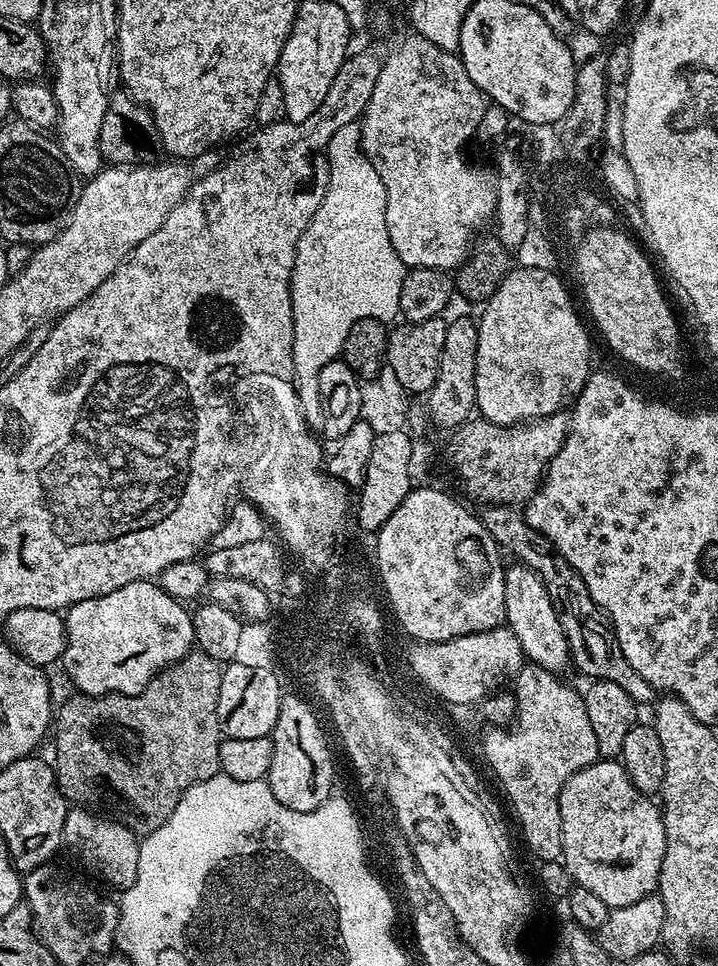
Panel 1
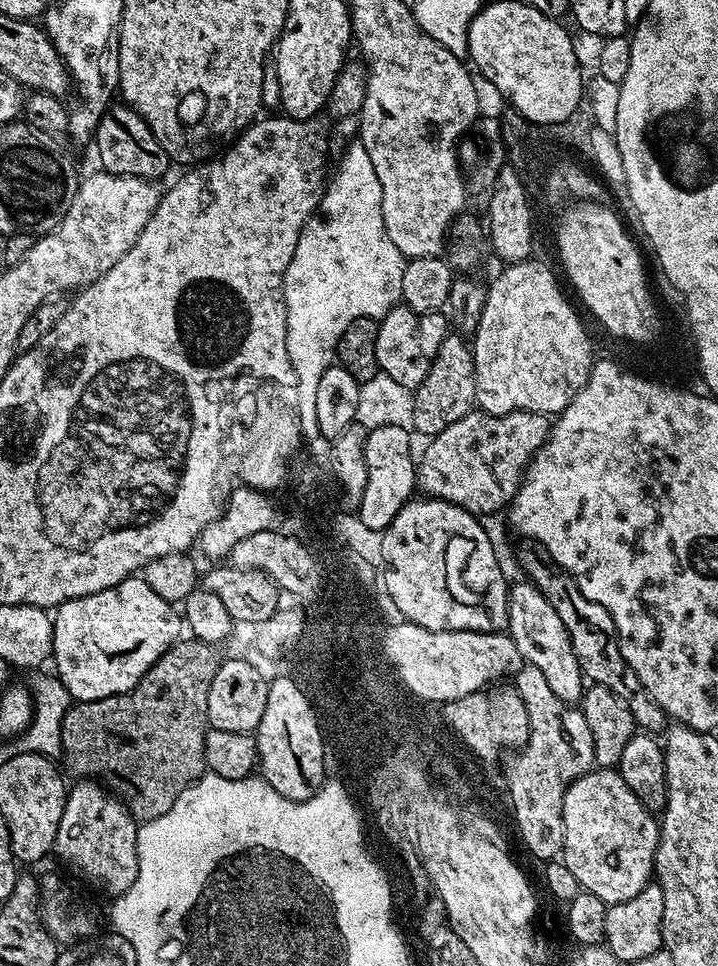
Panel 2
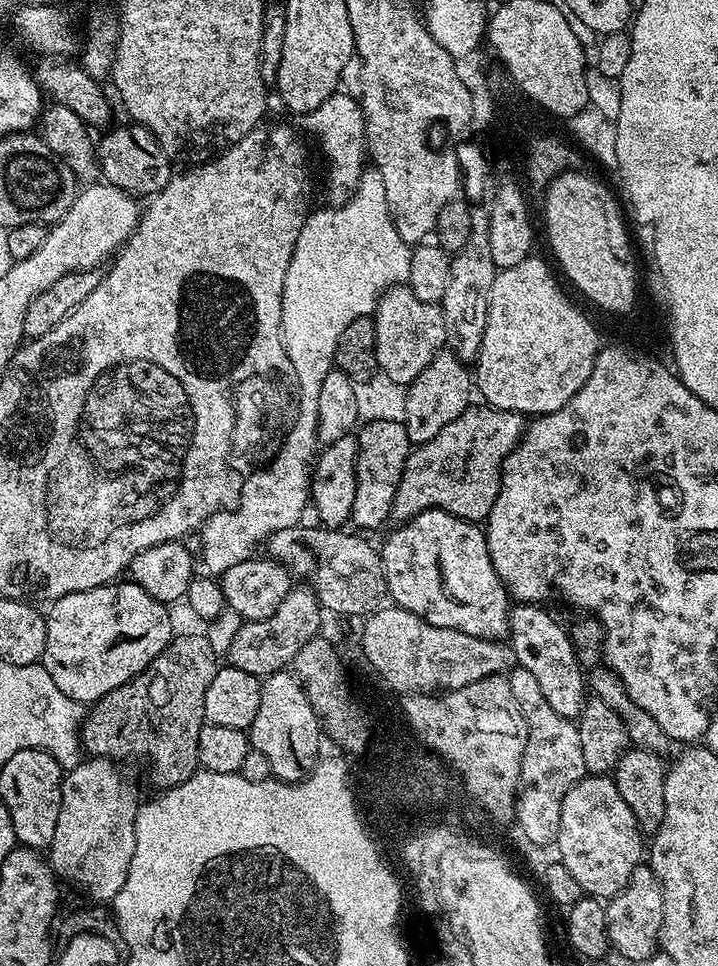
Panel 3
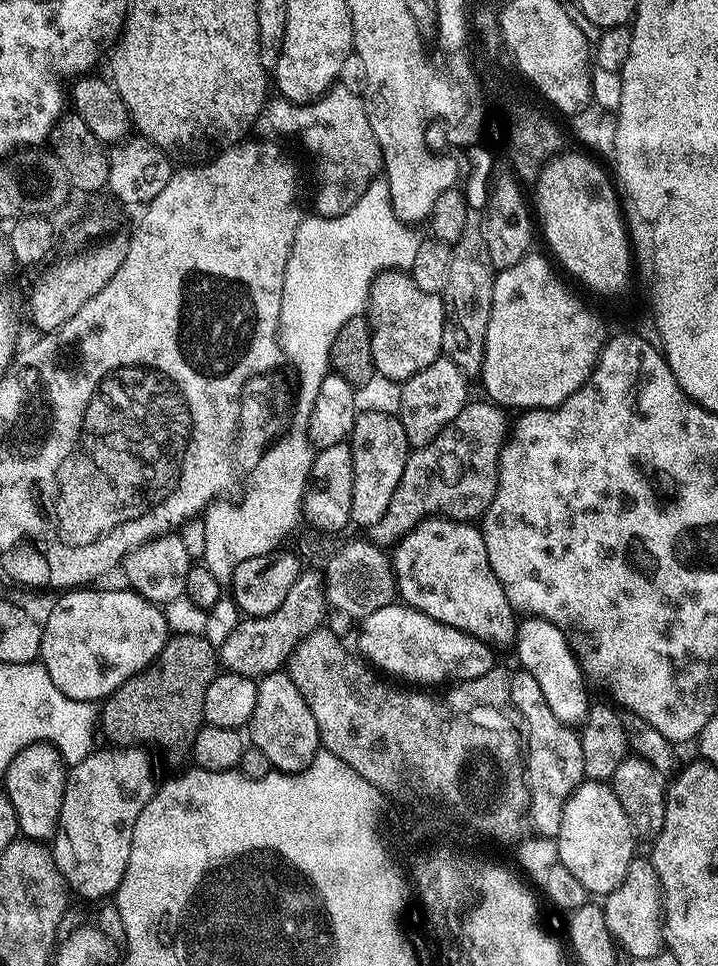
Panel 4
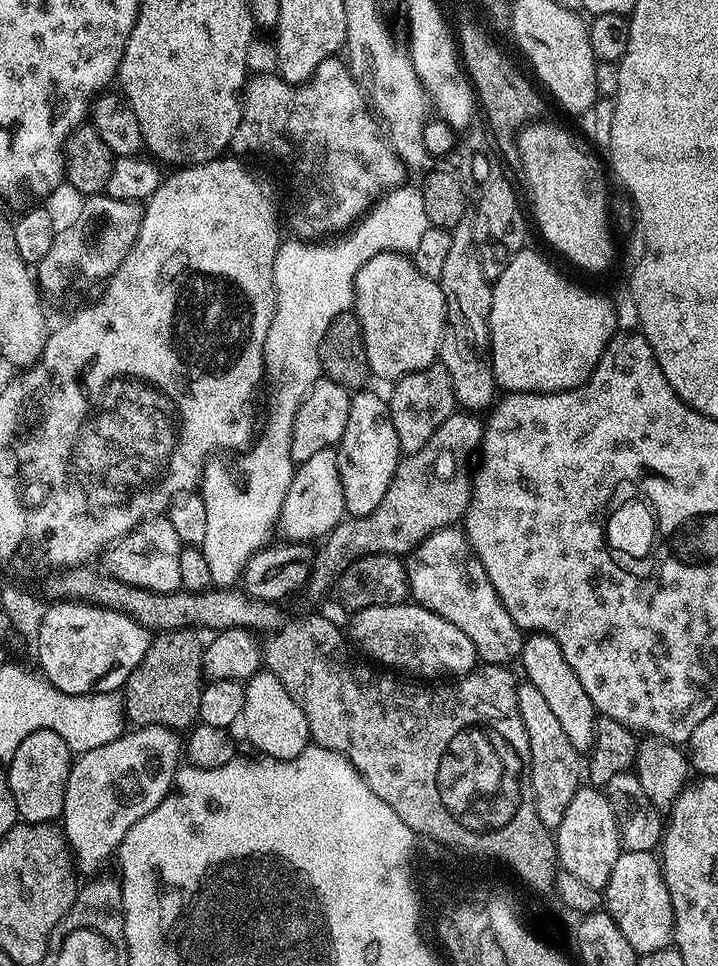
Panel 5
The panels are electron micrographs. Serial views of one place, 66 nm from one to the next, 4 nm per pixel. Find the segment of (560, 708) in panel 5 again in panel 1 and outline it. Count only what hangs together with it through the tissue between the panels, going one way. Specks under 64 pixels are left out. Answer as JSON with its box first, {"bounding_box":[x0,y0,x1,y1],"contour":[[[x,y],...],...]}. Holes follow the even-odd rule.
{"bounding_box":[504,563,569,674],"contour":[[[509,563],[504,569],[504,619],[506,626],[518,638],[525,657],[531,663],[542,666],[557,674],[569,667],[568,639],[562,630],[562,622],[558,622],[558,614],[554,610],[554,602],[550,602],[550,594],[546,594],[546,586],[542,586],[542,578],[534,574],[524,564]]]}

